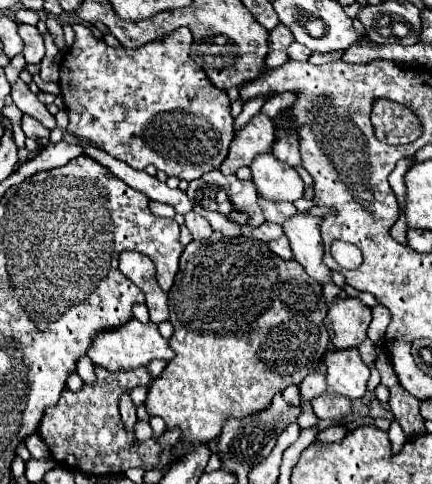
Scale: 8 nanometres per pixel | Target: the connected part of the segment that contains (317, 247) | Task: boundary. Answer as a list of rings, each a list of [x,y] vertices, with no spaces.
[[[297,212],[283,226],[295,260],[313,276],[319,284],[331,282],[331,268],[323,262],[323,242],[319,236],[319,218]]]

